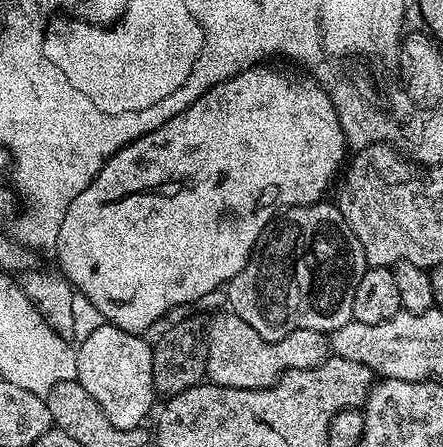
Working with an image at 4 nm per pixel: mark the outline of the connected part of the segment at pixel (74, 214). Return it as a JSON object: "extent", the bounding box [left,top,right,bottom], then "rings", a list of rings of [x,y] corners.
{"extent":[57,67,349,334],"rings":[[[267,67],[247,69],[227,81],[217,83],[208,93],[202,93],[188,109],[173,115],[173,119],[166,121],[160,129],[154,129],[152,133],[146,133],[144,137],[128,143],[107,160],[97,179],[93,179],[93,183],[89,183],[89,187],[85,187],[85,191],[73,199],[69,211],[65,211],[57,246],[59,265],[63,268],[60,269],[62,276],[82,296],[84,293],[91,300],[92,307],[103,316],[100,318],[104,322],[130,333],[146,334],[146,329],[157,324],[170,309],[178,305],[191,305],[209,296],[214,289],[222,290],[228,281],[232,281],[243,270],[251,258],[251,252],[255,250],[255,244],[263,236],[264,229],[276,220],[280,210],[294,206],[300,199],[305,199],[309,205],[318,205],[324,200],[323,192],[330,187],[335,172],[344,168],[343,156],[349,153],[347,136],[343,134],[335,105],[319,86],[319,82],[310,76],[287,78],[275,69],[263,68]]]}

